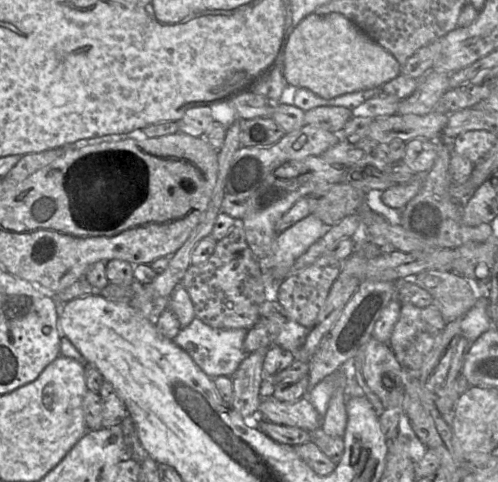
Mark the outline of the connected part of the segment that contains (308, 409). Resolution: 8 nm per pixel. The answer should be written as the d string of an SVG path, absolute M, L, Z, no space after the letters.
M272 396L261 398L258 418L308 432L321 428L323 420L306 397L294 402L282 402Z

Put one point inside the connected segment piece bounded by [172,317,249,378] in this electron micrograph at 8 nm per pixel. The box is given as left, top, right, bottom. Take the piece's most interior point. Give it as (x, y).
(217, 352)

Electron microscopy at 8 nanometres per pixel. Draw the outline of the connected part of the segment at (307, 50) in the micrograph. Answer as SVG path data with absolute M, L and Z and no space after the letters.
M310 13L304 17L288 37L281 67L287 84L308 89L324 99L332 99L359 90L380 89L383 84L400 73L400 64L394 56L340 13L326 15Z

